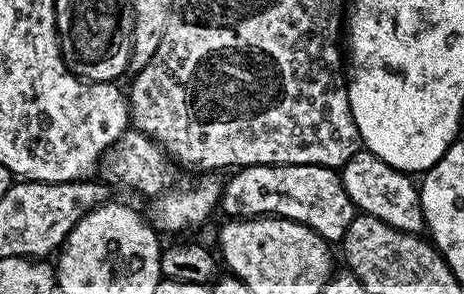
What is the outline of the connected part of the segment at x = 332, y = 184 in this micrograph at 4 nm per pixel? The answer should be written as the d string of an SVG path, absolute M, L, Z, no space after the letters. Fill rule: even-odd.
M245 165L236 168L230 174L227 185L222 186L218 208L223 209L227 219L254 219L257 217L283 217L286 221L296 221L308 225L315 233L319 233L329 243L342 242L345 231L349 231L349 223L357 216L355 205L343 186L343 178L336 170L327 169L323 165Z

